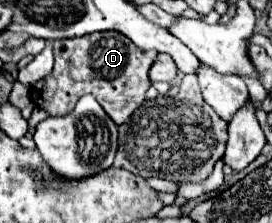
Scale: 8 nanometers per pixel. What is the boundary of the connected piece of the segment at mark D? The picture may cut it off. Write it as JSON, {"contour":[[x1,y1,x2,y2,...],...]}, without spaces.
{"contour":[[93,32,71,40,53,42,55,66,51,74,31,86,31,100,49,116,67,116,73,112,83,94,93,94,115,124,123,124,143,104,145,92,151,88,149,68,157,52,143,52,119,32]]}

